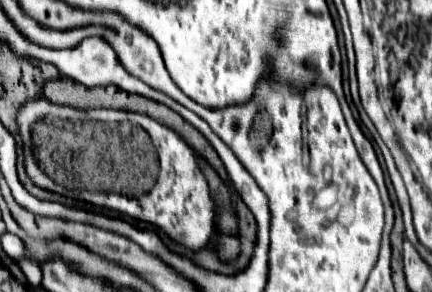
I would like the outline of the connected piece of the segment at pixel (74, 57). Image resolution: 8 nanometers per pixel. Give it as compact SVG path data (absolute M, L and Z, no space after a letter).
M88 37L88 39L84 39L80 45L76 45L76 47L72 47L72 49L46 49L46 47L38 47L38 45L28 45L24 55L30 55L30 57L36 57L36 59L42 59L42 61L46 61L46 63L56 65L62 75L72 77L74 81L84 83L86 87L116 85L116 87L122 87L124 91L134 91L134 93L146 91L146 97L150 97L150 99L154 99L154 101L160 101L160 103L166 103L172 111L182 111L182 105L180 105L180 103L176 103L176 101L170 99L168 95L164 95L164 93L160 93L160 91L148 87L144 81L140 81L140 79L136 79L134 75L130 75L130 73L122 67L122 63L118 61L118 57L116 57L112 45L110 45L106 39L102 39L102 37Z

